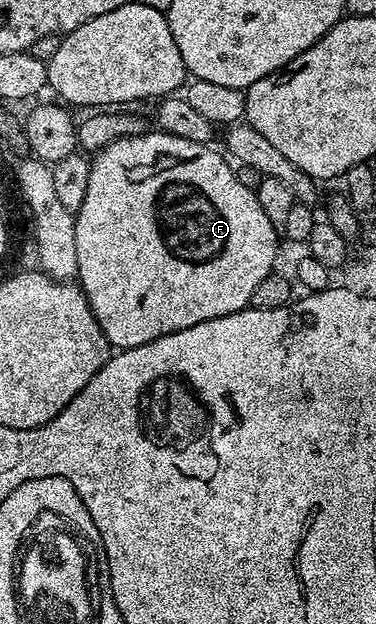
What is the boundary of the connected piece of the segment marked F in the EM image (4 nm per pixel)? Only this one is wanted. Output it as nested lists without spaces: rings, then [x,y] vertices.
[[[149,129],[143,135],[123,137],[92,156],[91,177],[87,180],[87,197],[83,197],[83,205],[75,212],[75,253],[79,256],[77,279],[110,348],[124,349],[147,345],[179,329],[187,329],[191,325],[211,321],[215,317],[227,317],[236,311],[246,310],[251,301],[251,293],[255,293],[259,281],[274,274],[273,262],[277,259],[278,228],[273,227],[270,218],[263,213],[256,190],[252,186],[248,187],[243,180],[237,179],[236,173],[229,168],[230,160],[221,151],[222,156],[212,149],[212,146],[203,143],[184,140],[183,137],[169,135],[158,129]]]

